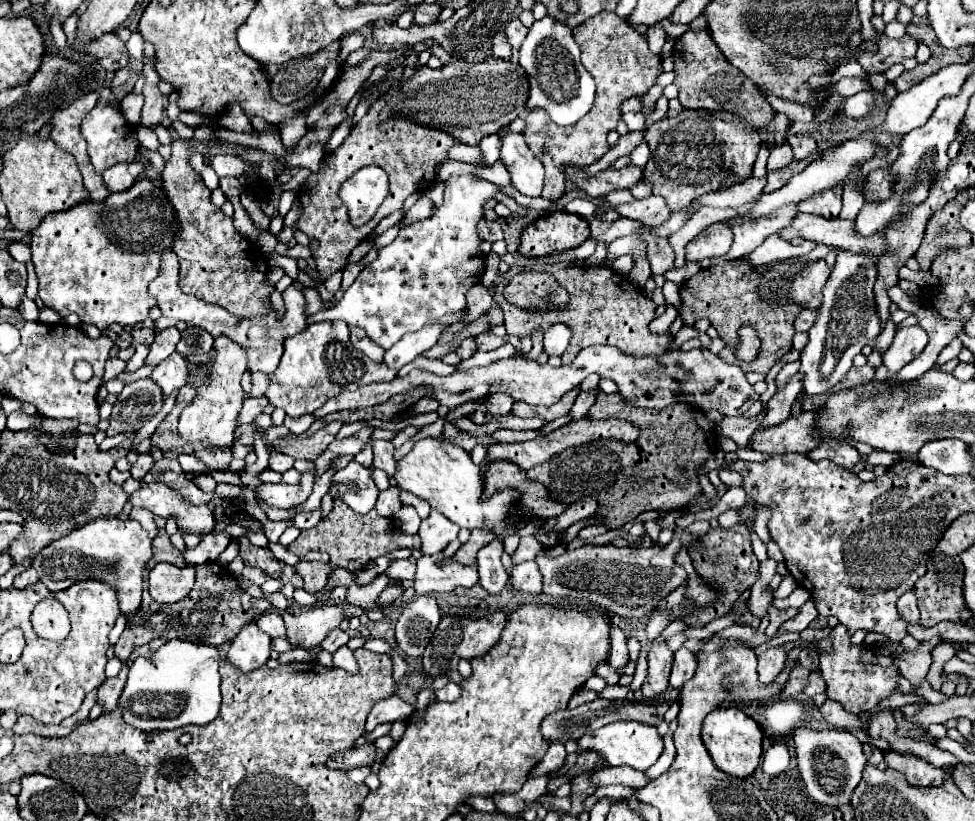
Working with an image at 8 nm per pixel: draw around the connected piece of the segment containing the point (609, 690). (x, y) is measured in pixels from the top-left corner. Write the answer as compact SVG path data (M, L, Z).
M608 685L599 693L599 697L608 700L626 700L628 692L629 686Z

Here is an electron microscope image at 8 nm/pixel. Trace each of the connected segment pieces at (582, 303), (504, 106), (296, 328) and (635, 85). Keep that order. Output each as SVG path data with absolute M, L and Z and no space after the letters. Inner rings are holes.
M491 251L486 257L486 267L481 282L486 288L494 287L493 298L504 310L504 326L507 334L522 339L526 336L531 337L534 328L542 328L542 332L545 332L552 324L558 322L568 324L572 328L572 342L568 350L562 354L564 364L570 364L576 358L576 354L590 344L614 344L624 354L632 354L632 356L660 356L670 348L674 340L670 332L652 334L648 330L648 324L656 318L654 314L656 304L648 300L636 286L632 286L632 282L626 276L614 274L614 270L610 270L608 266L568 266L568 264L545 266L545 272L556 276L556 280L566 288L570 300L566 306L558 306L558 308L550 306L550 308L528 310L506 302L502 294L504 287L521 270L512 266L503 278L497 269L499 263L498 255Z
M490 56L488 62L470 64L464 60L452 60L446 66L432 70L422 66L414 70L412 78L404 80L390 80L388 76L372 86L362 84L360 100L380 100L386 98L390 90L398 94L386 100L386 106L380 112L378 122L384 122L392 116L408 118L420 126L432 126L436 130L444 130L452 134L458 142L468 146L478 146L480 138L488 134L500 132L518 114L526 108L528 100L528 78L524 70L508 60L500 60Z
M164 250L162 262L160 262L160 274L150 282L150 294L152 298L156 298L158 308L162 310L162 316L168 318L176 318L186 322L188 326L198 326L204 328L206 332L210 332L214 338L216 336L228 336L232 338L232 342L236 342L238 346L244 346L246 354L248 354L248 370L250 372L264 372L264 374L272 374L278 366L278 362L282 358L284 352L284 340L288 336L294 336L298 332L302 332L306 328L306 314L304 314L304 296L298 288L290 286L288 290L284 290L284 302L286 302L286 314L284 318L278 318L276 312L272 310L266 316L256 316L256 318L238 318L234 314L230 314L228 310L216 306L216 304L208 304L202 302L200 298L192 298L188 294L184 294L178 288L178 256L172 250Z
M614 12L598 14L588 22L576 26L572 30L576 44L582 52L582 64L596 80L596 100L592 110L580 118L580 122L572 126L556 126L544 110L526 110L524 116L524 140L528 148L534 152L538 160L542 160L546 168L546 180L542 198L558 200L562 196L562 164L576 164L576 166L590 166L600 160L608 152L606 134L616 128L618 118L622 116L620 104L630 96L644 96L650 86L654 86L656 78L662 74L662 58L648 50L646 38L632 30L626 20L618 18Z

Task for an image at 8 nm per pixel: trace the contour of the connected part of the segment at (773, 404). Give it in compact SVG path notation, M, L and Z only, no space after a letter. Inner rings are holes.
M796 372L788 384L784 388L780 388L768 402L768 414L762 422L762 428L766 426L776 426L780 422L784 422L790 416L790 406L794 404L794 400L798 398L798 394L802 392L802 382L800 382L800 372Z

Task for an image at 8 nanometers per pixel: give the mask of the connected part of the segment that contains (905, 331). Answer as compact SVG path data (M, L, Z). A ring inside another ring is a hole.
M904 326L896 332L892 346L884 352L882 360L888 374L894 376L902 366L914 360L928 344L928 334L920 326Z

